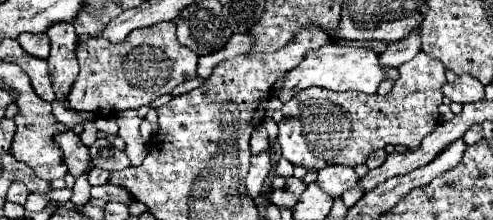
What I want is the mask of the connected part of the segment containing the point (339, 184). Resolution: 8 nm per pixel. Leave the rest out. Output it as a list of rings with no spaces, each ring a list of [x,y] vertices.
[[[328,165],[318,171],[318,185],[322,191],[326,191],[330,197],[340,197],[344,191],[352,189],[356,185],[358,175],[352,167],[346,165]]]

